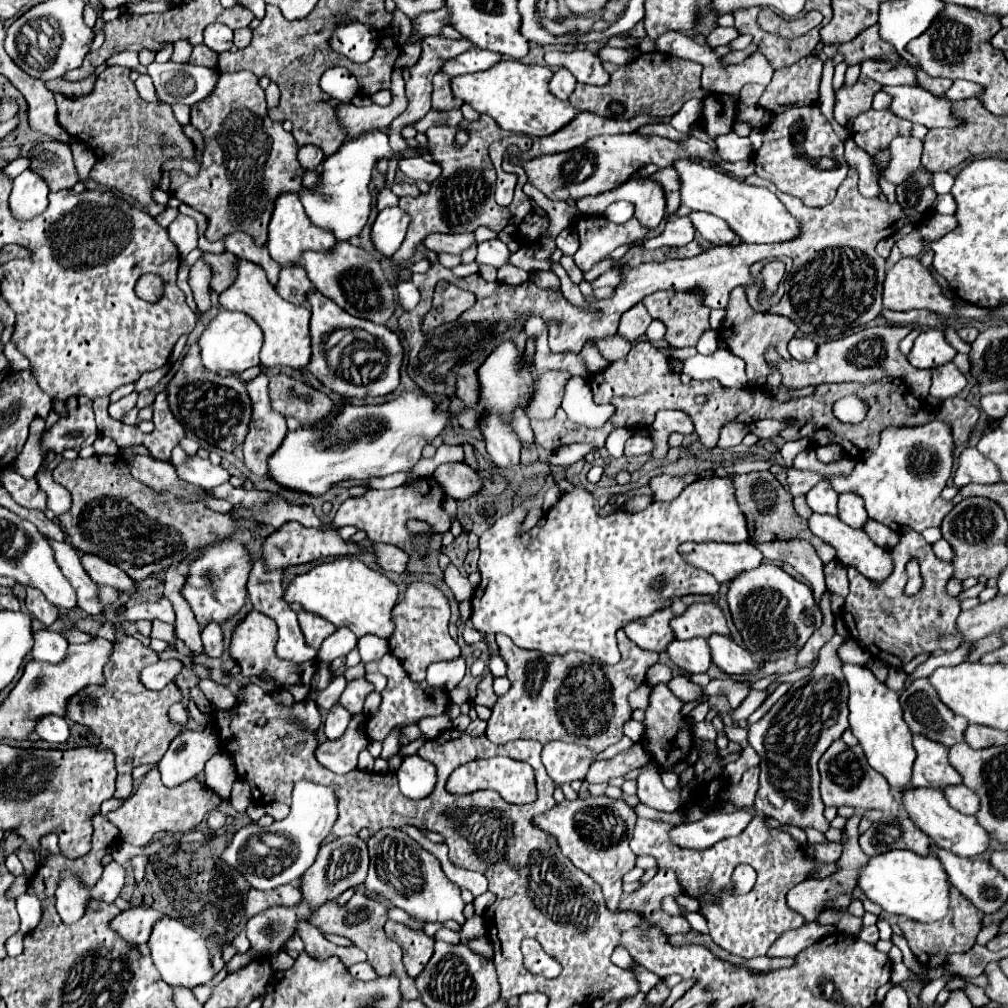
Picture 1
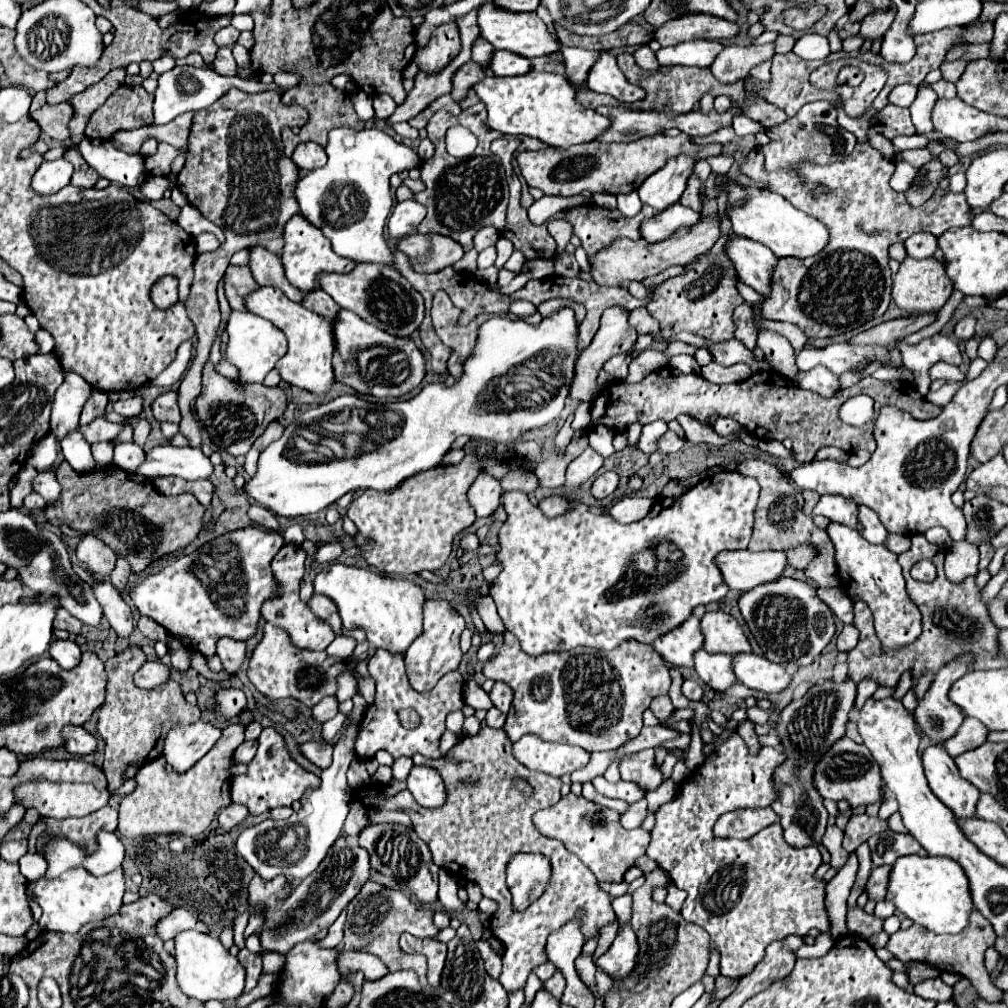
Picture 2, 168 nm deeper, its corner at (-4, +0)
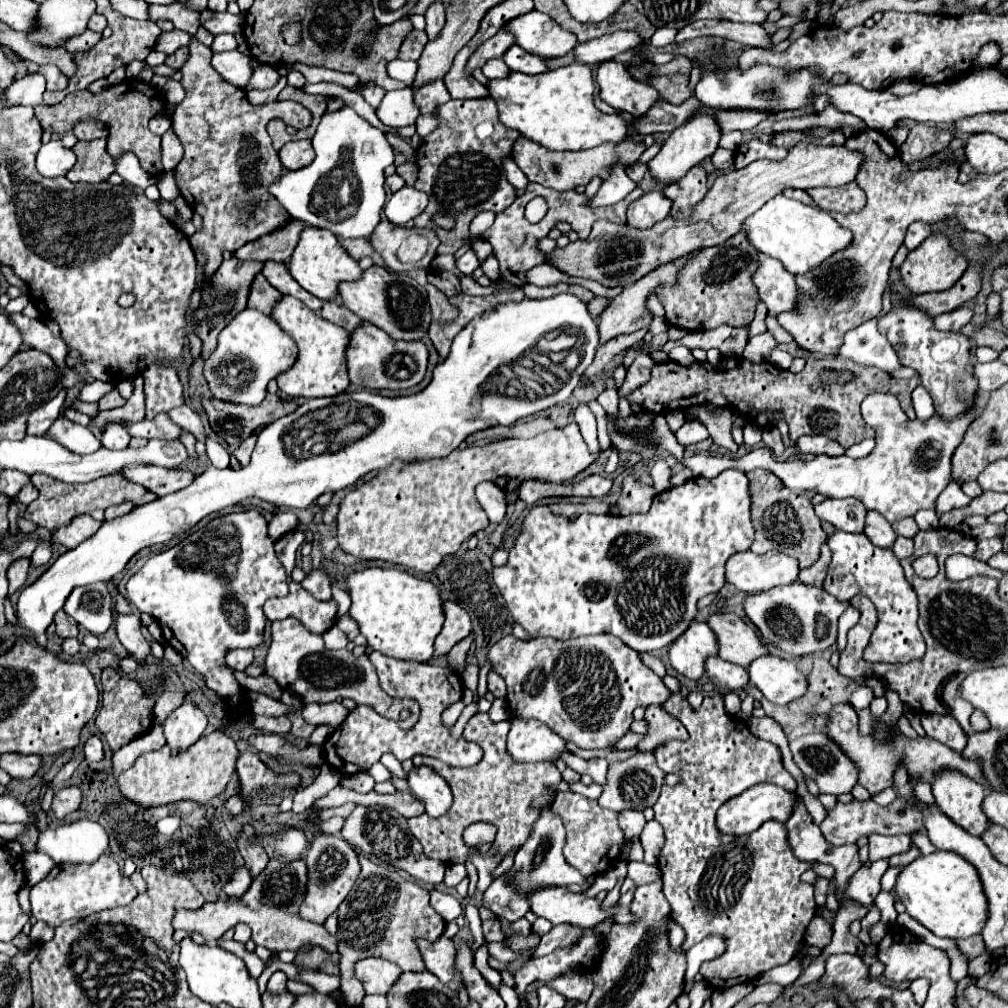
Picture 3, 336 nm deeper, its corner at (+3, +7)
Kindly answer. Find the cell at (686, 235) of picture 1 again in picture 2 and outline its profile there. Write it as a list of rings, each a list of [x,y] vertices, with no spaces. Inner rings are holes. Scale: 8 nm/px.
[[[677,202],[661,212],[655,212],[651,218],[645,218],[641,222],[641,236],[647,242],[661,242],[663,238],[671,236],[679,226],[691,226],[699,218],[701,218],[699,212]]]

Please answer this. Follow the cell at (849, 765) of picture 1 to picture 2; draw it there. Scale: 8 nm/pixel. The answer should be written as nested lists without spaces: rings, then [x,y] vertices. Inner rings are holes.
[[[843,736],[837,740],[817,762],[815,766],[815,780],[813,780],[817,792],[827,800],[847,800],[853,808],[859,804],[873,804],[883,798],[883,782],[879,774],[879,766],[873,760],[867,746],[855,744],[851,738]]]

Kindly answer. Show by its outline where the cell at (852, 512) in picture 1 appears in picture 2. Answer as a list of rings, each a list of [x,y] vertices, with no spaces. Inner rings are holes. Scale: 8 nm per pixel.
[[[859,506],[859,526],[857,526],[857,530],[871,544],[885,544],[887,536],[889,536],[889,532],[881,524],[879,516],[867,506]]]

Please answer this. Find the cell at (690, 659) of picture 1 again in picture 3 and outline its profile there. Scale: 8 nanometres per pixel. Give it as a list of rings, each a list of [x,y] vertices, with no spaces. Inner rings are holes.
[[[720,657],[706,659],[706,675],[720,691],[736,691],[748,683],[748,673],[736,663],[728,663]]]

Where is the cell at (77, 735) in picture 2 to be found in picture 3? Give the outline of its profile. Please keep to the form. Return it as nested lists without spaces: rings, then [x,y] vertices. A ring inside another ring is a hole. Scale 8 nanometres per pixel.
[[[96,735],[86,739],[86,743],[84,743],[84,755],[86,755],[88,761],[100,761],[102,759],[102,741]]]

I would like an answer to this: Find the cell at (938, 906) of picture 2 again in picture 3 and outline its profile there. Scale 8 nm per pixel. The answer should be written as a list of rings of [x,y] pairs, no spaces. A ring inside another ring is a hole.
[[[934,851],[930,855],[920,855],[898,873],[894,893],[904,903],[906,913],[938,937],[970,937],[980,933],[984,927],[986,897],[980,885],[980,877],[976,869],[972,869],[972,865],[956,853]]]

